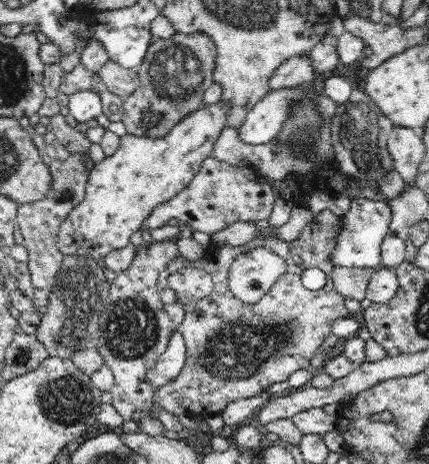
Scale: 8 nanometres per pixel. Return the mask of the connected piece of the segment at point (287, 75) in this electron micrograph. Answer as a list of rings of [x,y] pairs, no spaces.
[[[308,56],[293,57],[283,62],[270,77],[271,90],[298,86],[303,82],[318,81],[318,76],[312,70]]]

